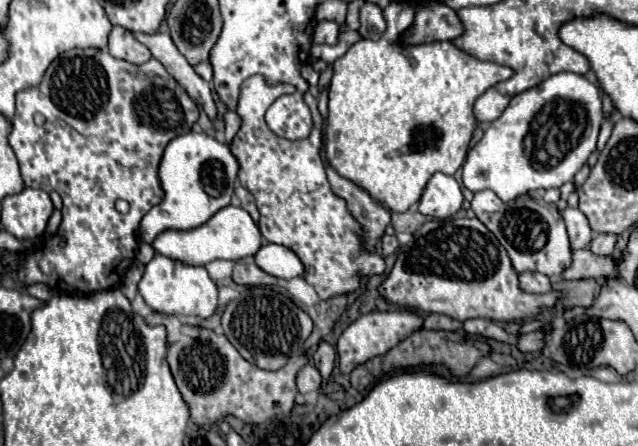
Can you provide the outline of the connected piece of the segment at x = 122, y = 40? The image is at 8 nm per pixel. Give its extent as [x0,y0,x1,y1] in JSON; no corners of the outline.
[108,27,152,65]

